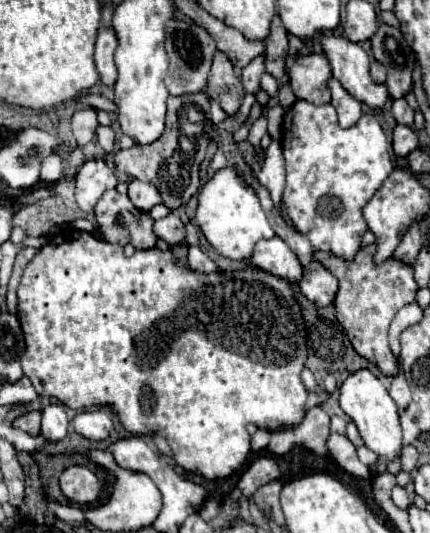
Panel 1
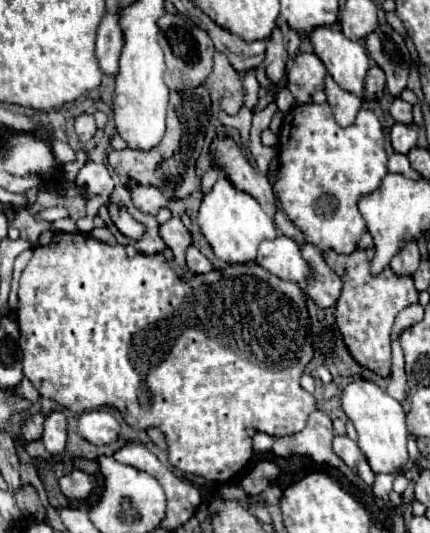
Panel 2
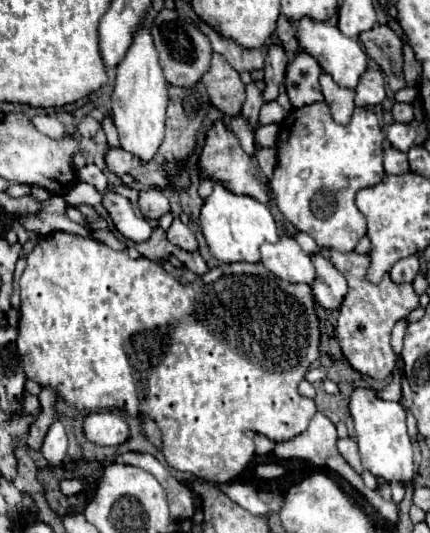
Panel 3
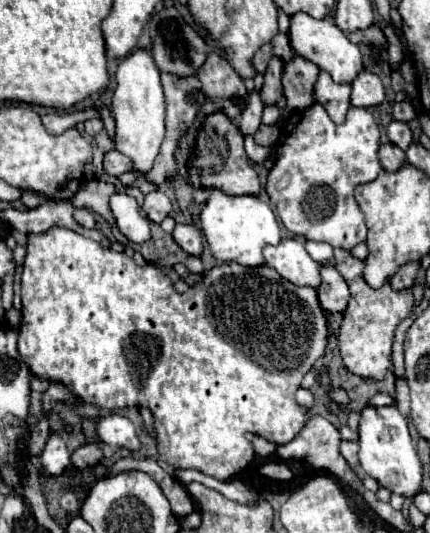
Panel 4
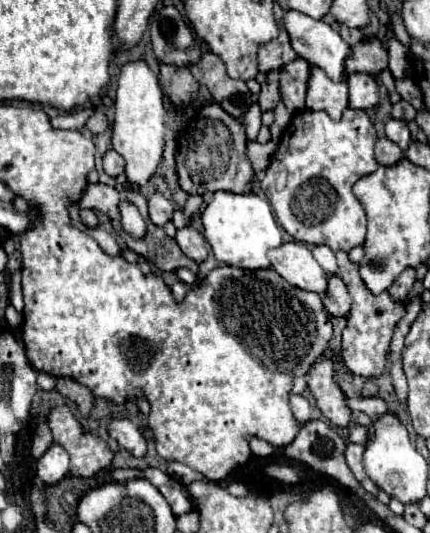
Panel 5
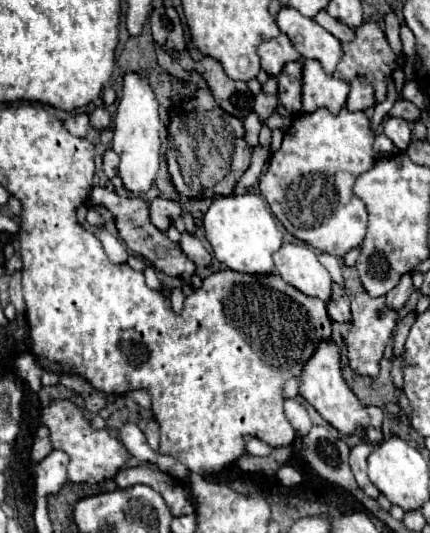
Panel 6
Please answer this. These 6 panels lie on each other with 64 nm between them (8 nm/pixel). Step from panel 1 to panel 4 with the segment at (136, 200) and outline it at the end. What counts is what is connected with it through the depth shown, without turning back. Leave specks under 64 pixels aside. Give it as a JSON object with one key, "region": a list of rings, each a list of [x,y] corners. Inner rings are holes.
{"region":[[[154,190],[154,192],[146,194],[144,212],[146,212],[146,216],[148,216],[152,222],[160,224],[166,216],[170,216],[170,212],[172,212],[172,202],[170,202],[170,198],[168,198],[166,194],[162,194],[160,190]]]}

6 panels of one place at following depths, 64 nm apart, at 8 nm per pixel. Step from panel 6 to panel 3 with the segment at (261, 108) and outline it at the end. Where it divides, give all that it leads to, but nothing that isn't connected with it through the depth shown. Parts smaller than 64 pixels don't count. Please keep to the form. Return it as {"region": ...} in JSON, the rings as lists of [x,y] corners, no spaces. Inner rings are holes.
{"region":[[[270,46],[268,48],[268,58],[264,64],[264,82],[266,90],[262,92],[264,102],[272,102],[280,94],[280,86],[284,82],[284,72],[286,72],[288,56],[282,50],[282,46]]]}

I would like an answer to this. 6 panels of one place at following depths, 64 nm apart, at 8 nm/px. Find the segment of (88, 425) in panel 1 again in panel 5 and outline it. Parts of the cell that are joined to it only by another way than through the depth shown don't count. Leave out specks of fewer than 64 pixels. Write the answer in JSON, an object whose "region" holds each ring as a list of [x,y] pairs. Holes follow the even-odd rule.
{"region":[[[114,420],[110,424],[110,436],[114,436],[118,440],[118,444],[122,448],[126,448],[132,456],[136,456],[136,458],[146,456],[146,450],[148,450],[146,440],[144,440],[140,428],[134,422],[130,422],[130,420]]]}

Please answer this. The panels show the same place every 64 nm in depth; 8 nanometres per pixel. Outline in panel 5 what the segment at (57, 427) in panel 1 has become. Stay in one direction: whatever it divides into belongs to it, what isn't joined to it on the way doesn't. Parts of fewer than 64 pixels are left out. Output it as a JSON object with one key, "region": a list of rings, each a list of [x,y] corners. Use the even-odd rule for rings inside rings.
{"region":[[[52,444],[46,454],[38,460],[38,480],[42,482],[42,486],[54,486],[58,484],[70,468],[70,458],[66,454],[66,450],[58,444]]]}

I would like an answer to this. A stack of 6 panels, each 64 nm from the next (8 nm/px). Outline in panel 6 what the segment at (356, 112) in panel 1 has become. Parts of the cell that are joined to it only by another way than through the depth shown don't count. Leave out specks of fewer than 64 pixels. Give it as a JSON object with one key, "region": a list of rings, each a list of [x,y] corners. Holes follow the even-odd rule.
{"region":[[[318,60],[302,62],[302,112],[314,112],[318,108],[328,108],[332,114],[346,104],[348,84],[326,74]]]}

